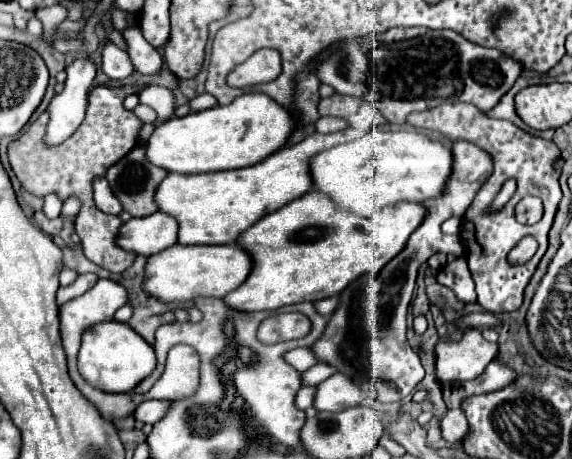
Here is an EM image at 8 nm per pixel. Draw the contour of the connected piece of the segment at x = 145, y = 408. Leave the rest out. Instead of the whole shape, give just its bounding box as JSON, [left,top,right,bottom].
[135,400,171,424]

